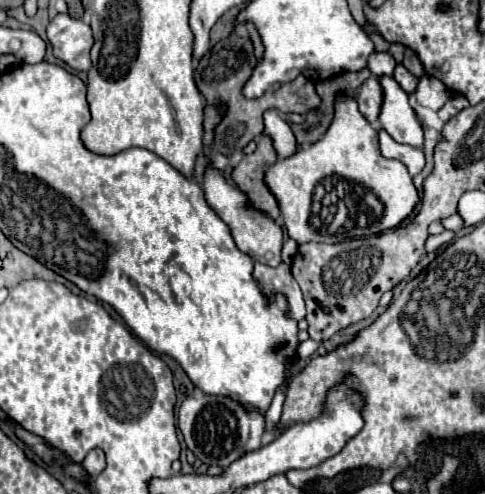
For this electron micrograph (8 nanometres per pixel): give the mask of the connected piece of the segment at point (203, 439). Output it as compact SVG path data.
M195 391L181 403L177 425L185 437L187 447L195 453L195 457L211 465L206 473L219 475L221 467L227 467L245 453L259 449L261 435L265 431L265 415L259 409L247 409L243 403L231 397Z

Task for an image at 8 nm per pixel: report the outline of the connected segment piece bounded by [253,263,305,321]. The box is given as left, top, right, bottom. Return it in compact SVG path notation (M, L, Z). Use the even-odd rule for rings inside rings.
M255 263L253 267L253 279L261 287L263 295L273 301L275 295L287 297L287 313L299 313L299 321L305 317L305 303L301 289L297 287L297 281L291 275L289 265L281 263L279 267L265 267L261 263Z

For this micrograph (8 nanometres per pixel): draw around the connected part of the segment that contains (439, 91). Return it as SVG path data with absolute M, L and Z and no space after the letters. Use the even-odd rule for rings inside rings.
M423 75L415 89L417 103L423 107L429 107L433 111L439 111L443 107L443 103L449 99L449 95L451 95L449 89L439 79L429 77L429 75Z

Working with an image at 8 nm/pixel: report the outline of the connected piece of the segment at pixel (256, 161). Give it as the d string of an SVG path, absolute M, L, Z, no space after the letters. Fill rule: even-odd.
M263 135L263 139L257 143L257 149L251 155L243 155L239 165L231 173L237 187L247 195L249 205L257 211L263 211L271 219L279 217L279 207L275 197L265 187L263 175L265 175L265 169L275 161L277 161L277 155L271 145L271 139Z

